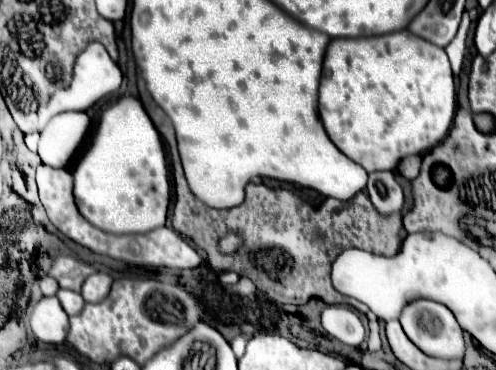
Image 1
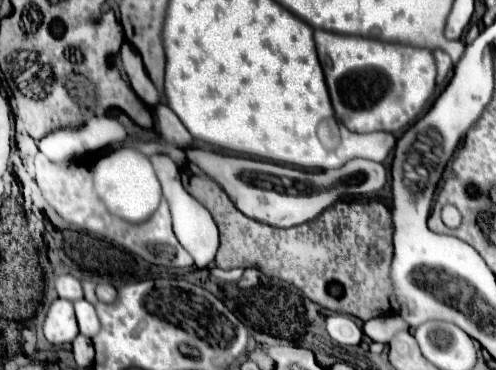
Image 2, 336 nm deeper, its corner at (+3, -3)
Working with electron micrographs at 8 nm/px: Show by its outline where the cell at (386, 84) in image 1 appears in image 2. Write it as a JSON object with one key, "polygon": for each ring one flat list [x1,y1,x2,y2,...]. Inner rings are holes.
{"polygon":[[314,30,314,42,336,118,350,132,404,132,418,120,434,94,436,60,428,48,344,36,326,30]]}

